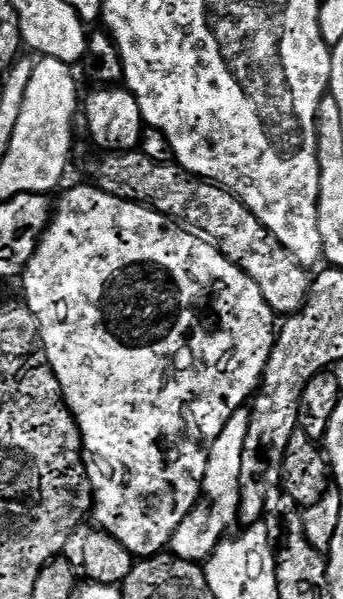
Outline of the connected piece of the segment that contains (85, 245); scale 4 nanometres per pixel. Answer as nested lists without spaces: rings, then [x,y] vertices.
[[[78,184],[68,189],[66,196],[56,200],[52,219],[46,225],[46,233],[36,246],[34,257],[22,273],[20,283],[26,291],[24,303],[38,319],[45,363],[54,368],[58,390],[82,435],[82,460],[86,464],[86,483],[90,485],[92,493],[93,523],[114,536],[116,542],[120,542],[120,546],[124,546],[134,557],[145,558],[165,553],[169,549],[170,540],[176,534],[180,522],[184,522],[184,518],[198,504],[204,470],[208,470],[208,454],[212,450],[212,442],[220,438],[224,422],[228,422],[236,410],[246,408],[261,385],[274,345],[276,314],[268,302],[264,302],[260,286],[256,286],[256,282],[252,282],[252,278],[248,278],[240,266],[224,258],[224,254],[220,254],[220,250],[207,240],[194,235],[189,228],[160,214],[155,208],[148,208],[137,200],[116,198],[103,188],[90,184]]]

